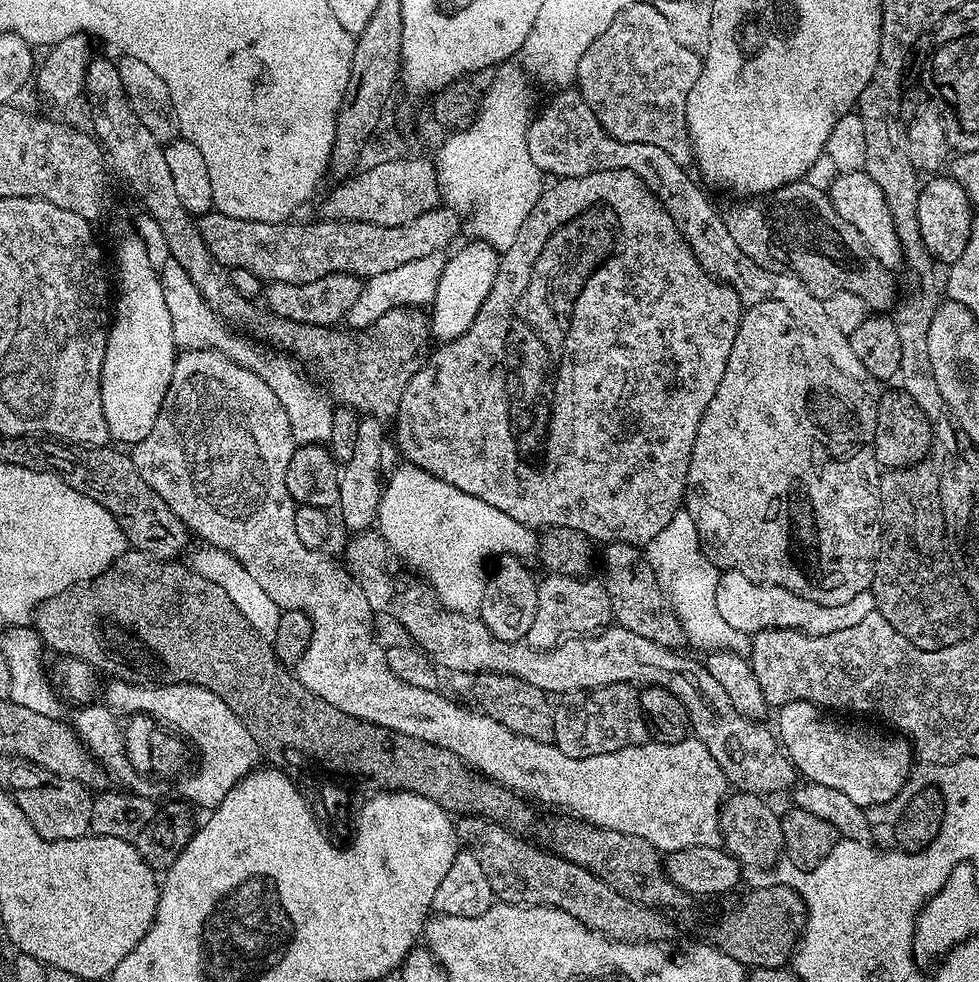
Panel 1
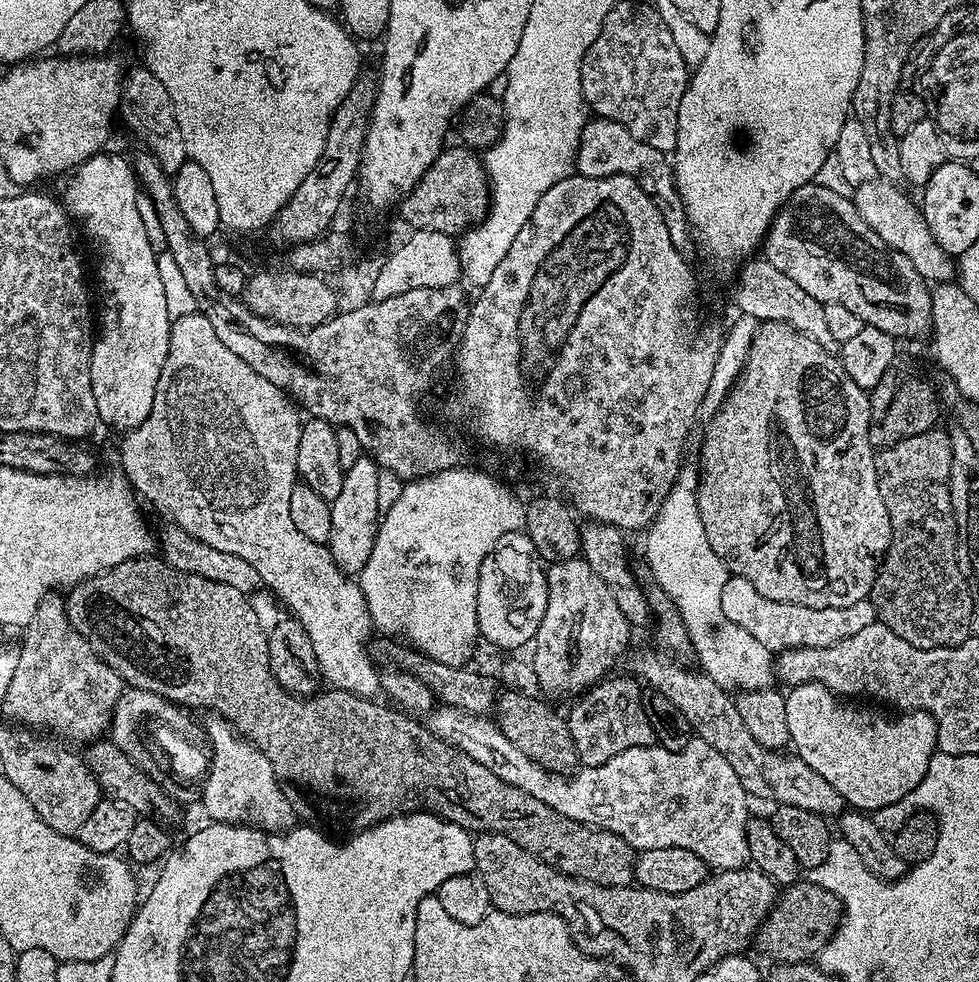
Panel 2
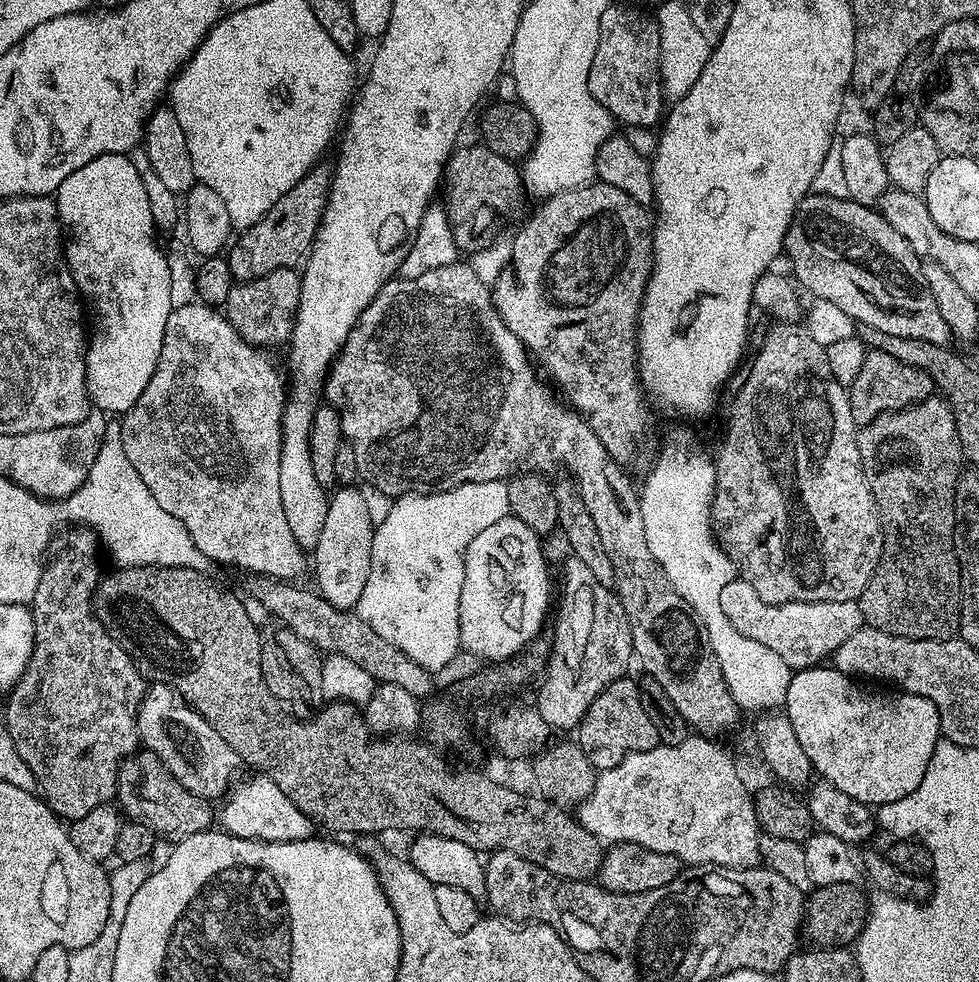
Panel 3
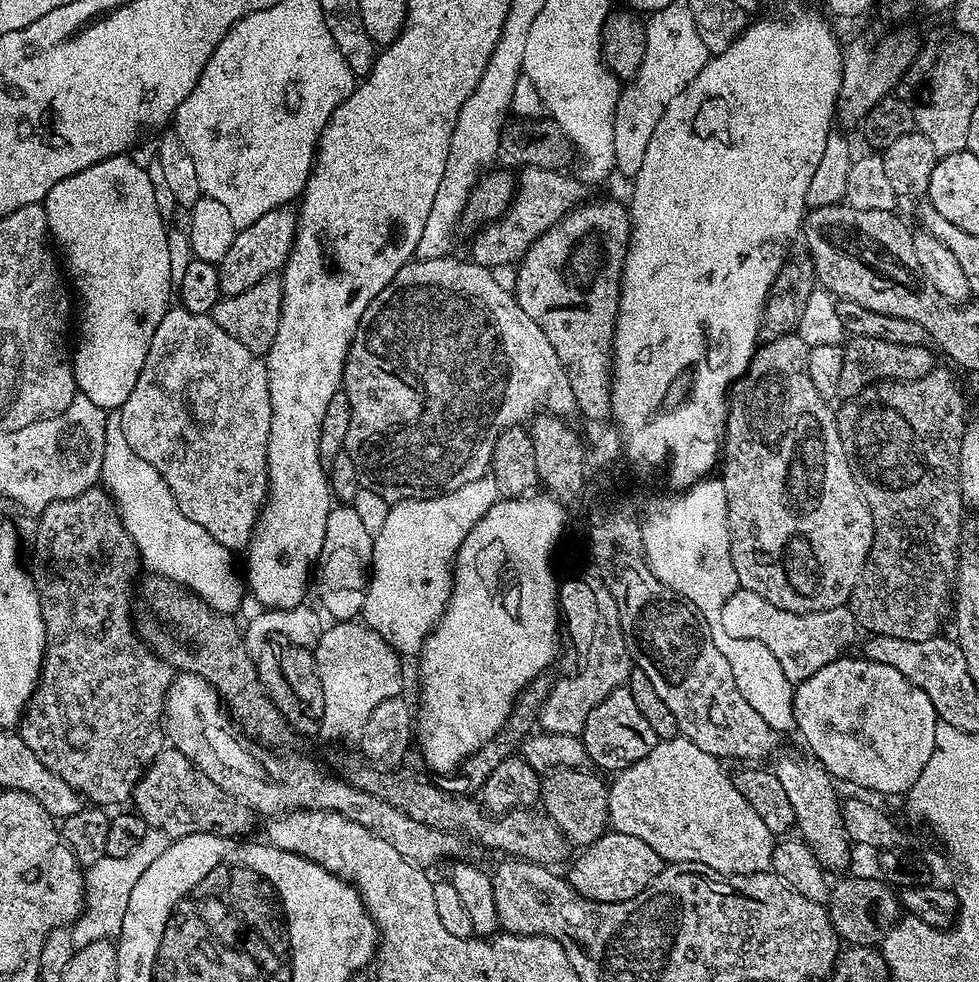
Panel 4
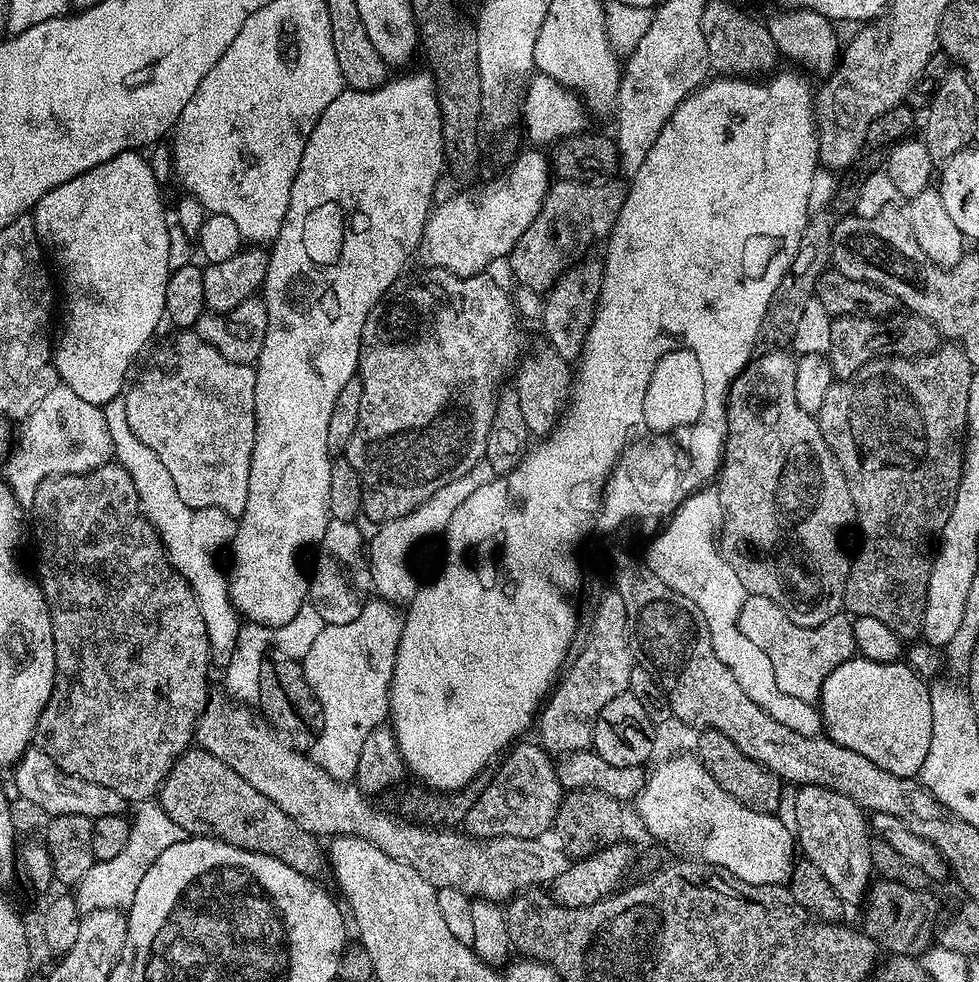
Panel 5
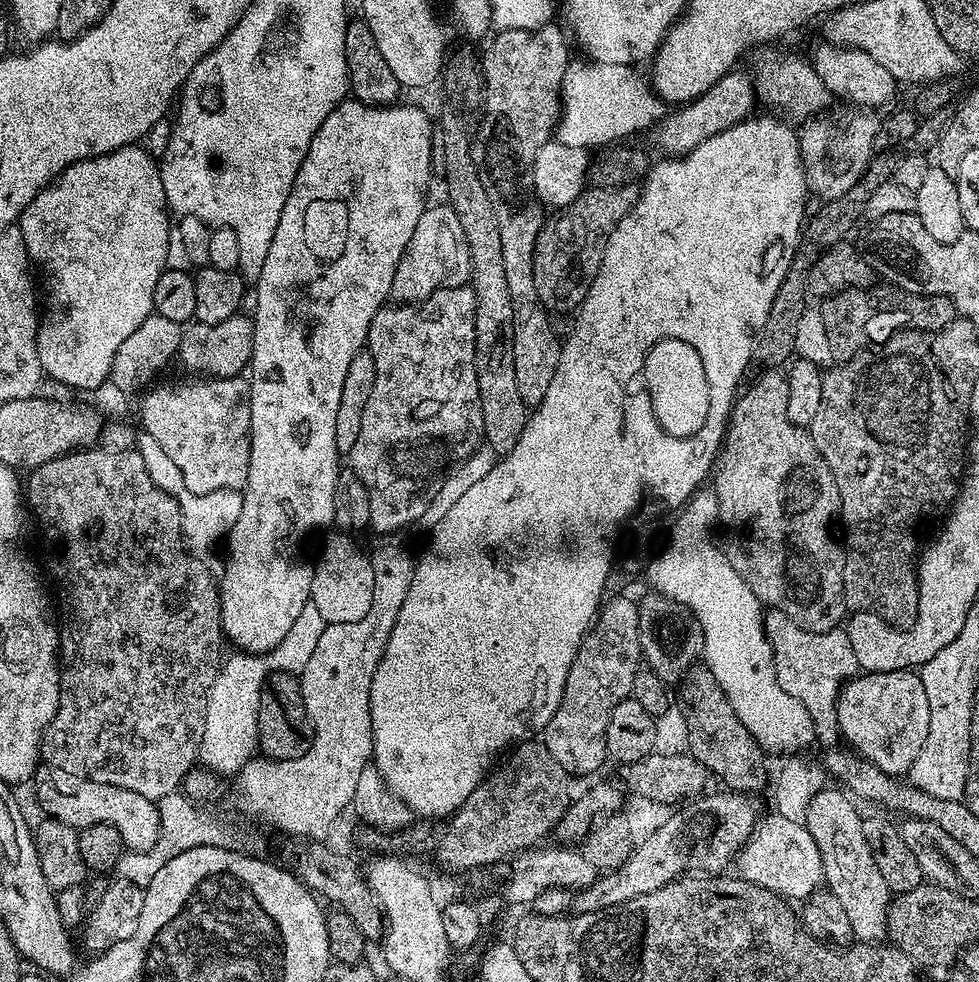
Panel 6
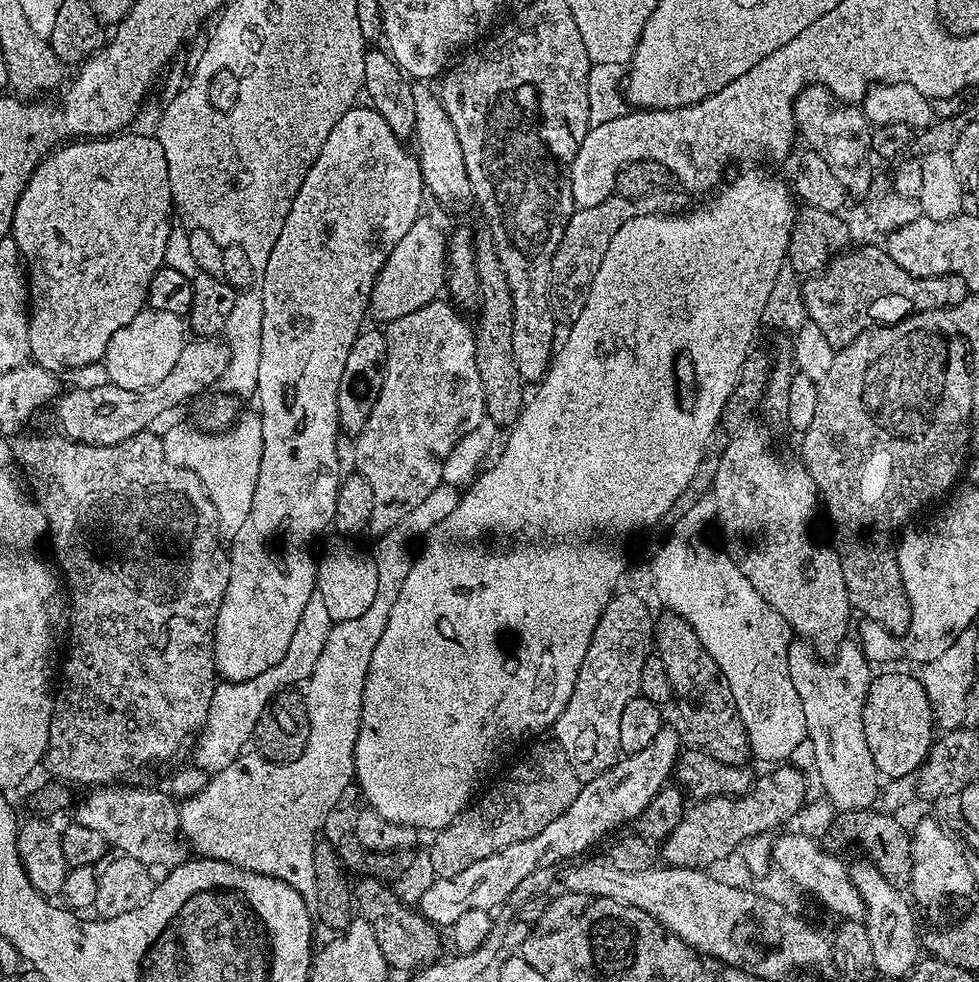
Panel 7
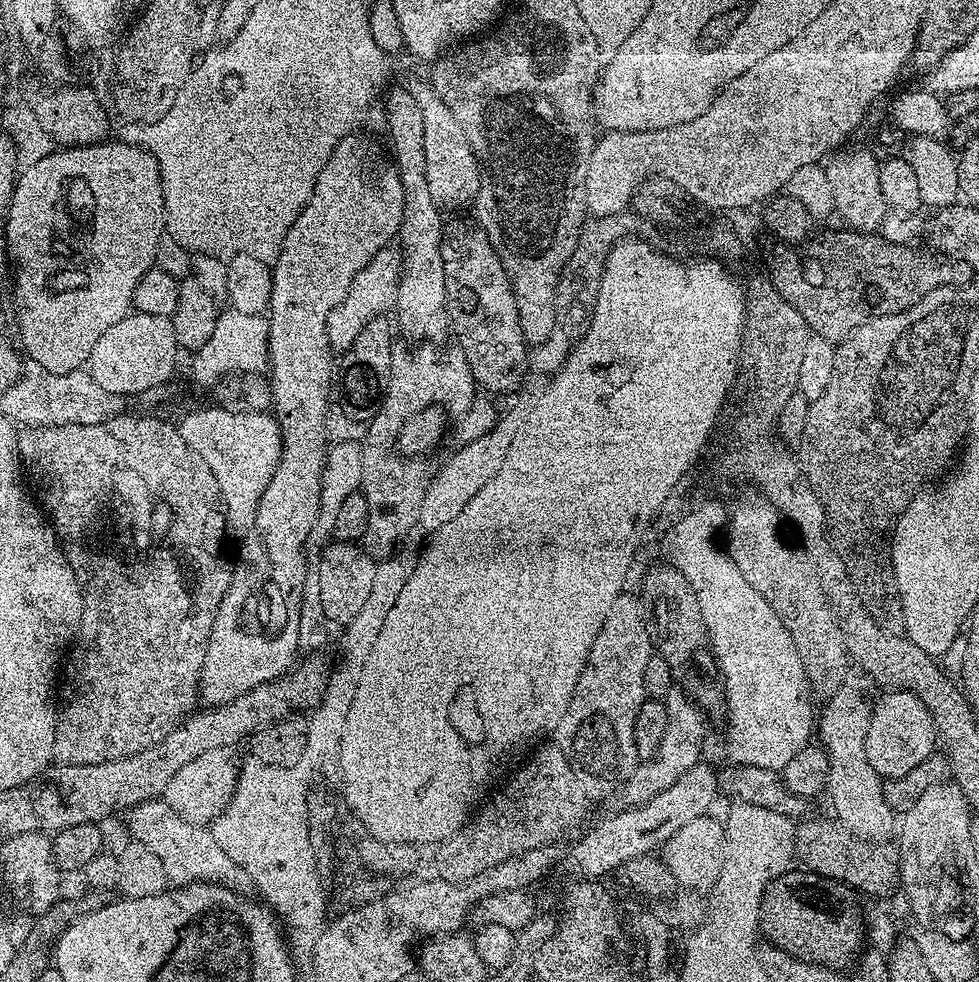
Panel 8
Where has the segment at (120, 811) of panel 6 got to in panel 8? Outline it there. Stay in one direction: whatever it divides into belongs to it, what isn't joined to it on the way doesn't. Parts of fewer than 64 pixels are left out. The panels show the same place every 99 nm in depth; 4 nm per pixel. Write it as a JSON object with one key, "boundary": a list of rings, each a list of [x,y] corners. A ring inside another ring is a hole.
{"boundary":[[[163,798],[147,800],[137,804],[127,813],[128,832],[133,841],[144,844],[162,861],[169,885],[221,884],[235,892],[247,893],[252,888],[252,879],[234,858],[226,855],[226,850],[218,846],[212,832],[202,824],[195,824],[182,818]]]}

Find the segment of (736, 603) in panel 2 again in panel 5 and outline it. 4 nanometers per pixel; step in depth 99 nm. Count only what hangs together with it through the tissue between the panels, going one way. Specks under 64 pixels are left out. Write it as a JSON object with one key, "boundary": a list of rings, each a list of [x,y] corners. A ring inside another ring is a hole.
{"boundary":[[[749,595],[740,611],[740,629],[754,646],[762,649],[762,654],[770,658],[770,666],[774,666],[774,678],[778,681],[778,690],[790,694],[790,698],[802,698],[802,702],[816,704],[820,691],[830,674],[830,670],[838,670],[842,662],[857,655],[856,639],[852,629],[853,621],[841,614],[822,622],[813,628],[803,628],[784,613],[778,602],[770,602],[770,598]]]}

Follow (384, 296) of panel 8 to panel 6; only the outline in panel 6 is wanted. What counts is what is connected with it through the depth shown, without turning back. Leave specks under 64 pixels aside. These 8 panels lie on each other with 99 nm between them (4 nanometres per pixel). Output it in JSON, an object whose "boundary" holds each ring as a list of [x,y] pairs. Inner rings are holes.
{"boundary":[[[434,204],[425,207],[422,218],[418,218],[414,235],[398,262],[398,270],[394,270],[393,301],[415,306],[440,288],[462,288],[471,281],[470,246],[466,246],[462,222],[458,222],[458,214],[454,214],[451,204]]]}

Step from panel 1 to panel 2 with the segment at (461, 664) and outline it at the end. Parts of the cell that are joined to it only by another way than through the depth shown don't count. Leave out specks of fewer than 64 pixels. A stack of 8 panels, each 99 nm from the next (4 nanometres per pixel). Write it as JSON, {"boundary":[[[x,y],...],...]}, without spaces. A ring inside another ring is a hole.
{"boundary":[[[655,651],[634,653],[631,671],[641,681],[648,680],[644,681],[647,687],[658,690],[658,694],[666,694],[666,698],[670,698],[670,702],[674,702],[674,706],[686,714],[686,722],[690,722],[693,733],[730,762],[731,769],[738,774],[749,797],[773,800],[776,806],[798,806],[798,810],[810,810],[825,818],[839,817],[845,811],[842,794],[838,794],[838,790],[834,790],[834,786],[830,786],[822,774],[810,770],[800,756],[775,748],[764,748],[762,742],[751,736],[750,730],[746,730],[746,725],[742,723],[742,714],[738,714],[735,699],[726,689],[718,686],[718,682],[710,679],[703,670],[683,668],[672,661],[675,659],[671,655]]]}

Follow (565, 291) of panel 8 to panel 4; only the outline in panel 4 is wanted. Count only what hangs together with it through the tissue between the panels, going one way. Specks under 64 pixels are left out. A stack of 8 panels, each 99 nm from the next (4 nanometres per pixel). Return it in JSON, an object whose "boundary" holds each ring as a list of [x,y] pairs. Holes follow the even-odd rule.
{"boundary":[[[525,167],[521,172],[524,173],[518,176],[518,191],[510,211],[495,221],[489,227],[492,229],[473,246],[470,253],[472,263],[491,269],[503,264],[519,265],[530,245],[550,226],[556,225],[565,212],[572,211],[585,199],[586,188],[579,179],[560,180],[559,171],[547,168]]]}

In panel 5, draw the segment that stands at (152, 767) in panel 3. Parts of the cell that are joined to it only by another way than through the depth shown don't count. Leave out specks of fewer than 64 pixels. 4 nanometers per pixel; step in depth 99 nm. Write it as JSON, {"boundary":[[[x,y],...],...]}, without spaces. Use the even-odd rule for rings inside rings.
{"boundary":[[[189,747],[174,762],[170,774],[160,785],[158,803],[186,834],[211,836],[224,840],[242,850],[266,854],[286,862],[304,876],[315,877],[322,864],[322,844],[311,832],[302,830],[266,794],[258,794],[246,778],[234,774],[220,758],[214,758],[206,749]]]}

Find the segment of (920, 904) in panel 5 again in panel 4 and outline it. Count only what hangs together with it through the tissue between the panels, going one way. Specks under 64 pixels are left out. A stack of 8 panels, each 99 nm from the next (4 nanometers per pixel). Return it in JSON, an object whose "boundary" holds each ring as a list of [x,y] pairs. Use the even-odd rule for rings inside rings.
{"boundary":[[[848,876],[831,885],[826,901],[828,917],[845,945],[879,945],[882,934],[889,932],[893,924],[901,919],[902,905],[899,895],[891,883],[881,880],[875,880],[872,876]]]}

